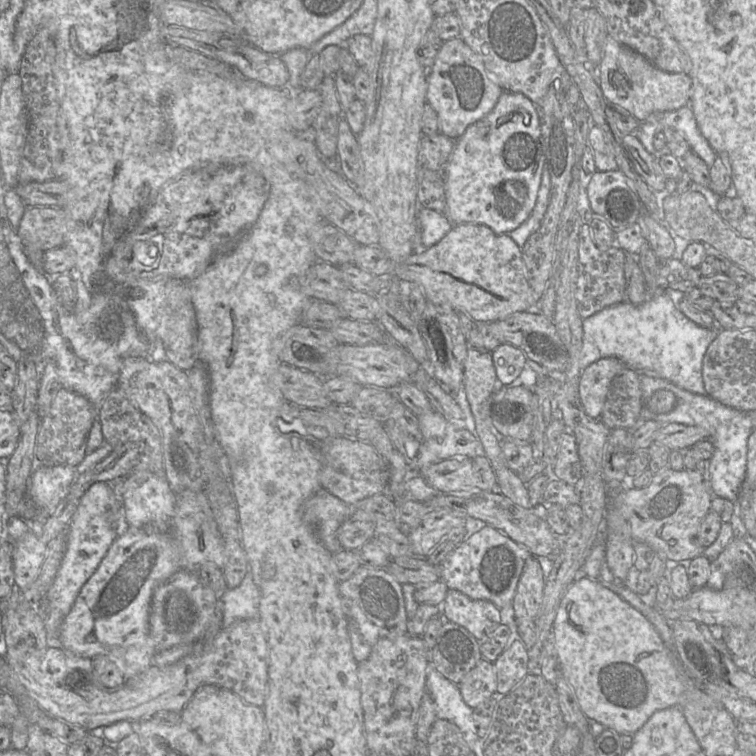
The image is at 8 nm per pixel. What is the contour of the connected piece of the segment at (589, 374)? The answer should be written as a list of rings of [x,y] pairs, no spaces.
[[[607,357],[593,362],[581,372],[578,395],[588,417],[600,420],[611,381],[625,368],[628,367],[618,358]]]

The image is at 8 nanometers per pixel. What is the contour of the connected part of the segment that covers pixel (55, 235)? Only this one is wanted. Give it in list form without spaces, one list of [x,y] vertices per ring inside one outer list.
[[[26,207],[16,233],[23,247],[32,246],[42,251],[63,245],[65,215],[59,207]]]

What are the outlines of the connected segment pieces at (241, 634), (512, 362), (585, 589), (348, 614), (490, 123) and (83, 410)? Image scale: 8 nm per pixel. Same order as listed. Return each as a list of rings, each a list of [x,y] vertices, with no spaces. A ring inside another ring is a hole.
[[[258,617],[246,620],[240,620],[227,628],[221,629],[218,634],[212,639],[211,643],[204,649],[204,651],[200,651],[198,654],[190,654],[182,659],[178,660],[177,662],[170,664],[165,667],[158,667],[154,665],[150,665],[144,672],[140,673],[139,675],[126,680],[125,683],[113,690],[108,690],[101,686],[93,677],[93,663],[92,660],[89,658],[83,658],[75,655],[74,653],[64,649],[64,648],[49,648],[47,647],[44,650],[39,651],[19,651],[15,648],[6,648],[5,659],[12,670],[16,673],[19,681],[25,686],[29,695],[37,702],[39,707],[44,710],[46,713],[51,715],[54,718],[63,720],[70,724],[78,725],[84,728],[87,731],[93,731],[95,729],[100,729],[104,726],[111,725],[115,722],[121,720],[128,720],[130,722],[139,722],[146,719],[150,719],[154,714],[160,711],[176,711],[182,712],[186,704],[192,698],[194,693],[204,685],[214,685],[224,689],[227,689],[234,694],[241,697],[246,703],[263,707],[265,703],[265,699],[268,693],[268,650],[267,650],[267,643],[264,636],[263,628],[261,625],[260,620]]]
[[[500,344],[491,356],[498,384],[518,386],[526,383],[529,361],[523,351],[510,344]]]
[[[588,577],[574,580],[574,582],[568,587],[565,595],[560,602],[552,626],[552,633],[555,642],[555,649],[558,656],[560,672],[565,677],[569,685],[572,687],[580,709],[587,717],[587,719],[597,721],[605,726],[605,728],[614,730],[620,735],[633,736],[633,734],[637,730],[639,730],[658,710],[666,709],[673,706],[680,706],[680,708],[682,709],[684,692],[688,690],[689,685],[697,685],[696,682],[690,677],[688,672],[683,668],[676,653],[673,653],[664,644],[653,624],[640,611],[638,611],[628,602],[623,600],[619,595],[605,588],[599,580],[593,580]]]
[[[361,565],[349,579],[339,582],[338,589],[357,663],[369,657],[379,639],[395,639],[408,634],[402,585],[386,569]]]
[[[503,91],[494,108],[454,141],[446,167],[445,215],[453,225],[482,224],[497,234],[508,234],[531,214],[543,165],[541,128],[535,104],[522,93]]]
[[[61,387],[48,414],[41,419],[34,448],[36,464],[78,466],[87,455],[87,439],[96,417],[97,410],[86,397]]]

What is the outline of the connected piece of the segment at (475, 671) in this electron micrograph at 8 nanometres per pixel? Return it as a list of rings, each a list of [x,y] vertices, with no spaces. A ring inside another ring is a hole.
[[[481,658],[457,685],[463,701],[474,709],[496,696],[497,682],[494,664]]]

